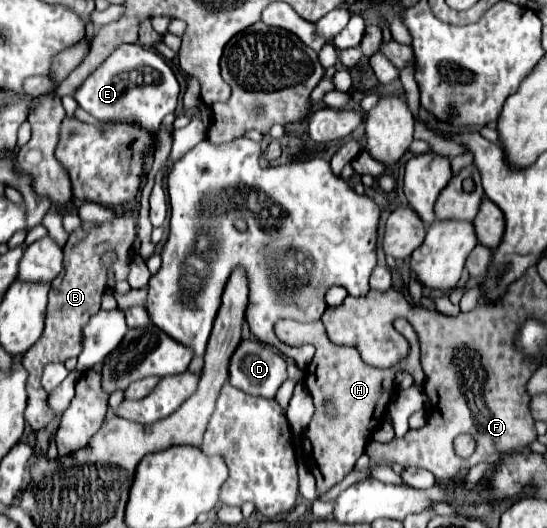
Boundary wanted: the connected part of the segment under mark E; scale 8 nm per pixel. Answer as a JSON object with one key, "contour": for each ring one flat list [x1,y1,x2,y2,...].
{"contour":[[127,43,115,47,115,51,77,87,75,101,79,103,79,109,75,111,75,117,97,125,99,121,133,121,155,133,161,121,167,125,175,121,175,115,167,113,175,111,179,103,179,91,181,89,171,67,157,51,145,49,139,43]]}

